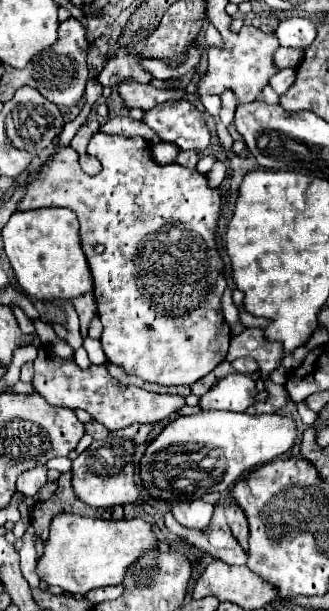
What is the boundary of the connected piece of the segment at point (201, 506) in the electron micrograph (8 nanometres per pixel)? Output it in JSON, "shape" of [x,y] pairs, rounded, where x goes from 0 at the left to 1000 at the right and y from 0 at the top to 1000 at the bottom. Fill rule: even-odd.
{"shape":[[[584,818],[584,822],[535,822],[523,825],[517,835],[553,861],[584,864],[584,867],[620,867],[638,858],[650,828],[614,818]]]}

